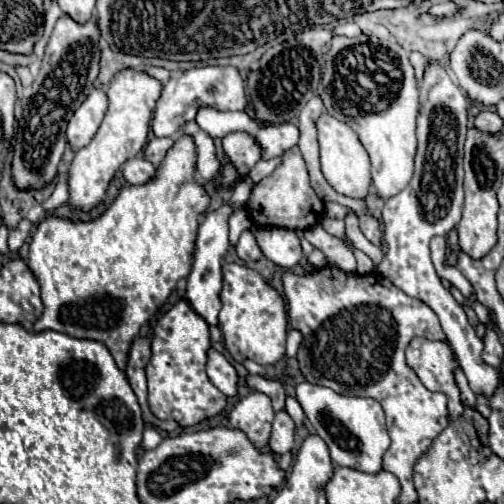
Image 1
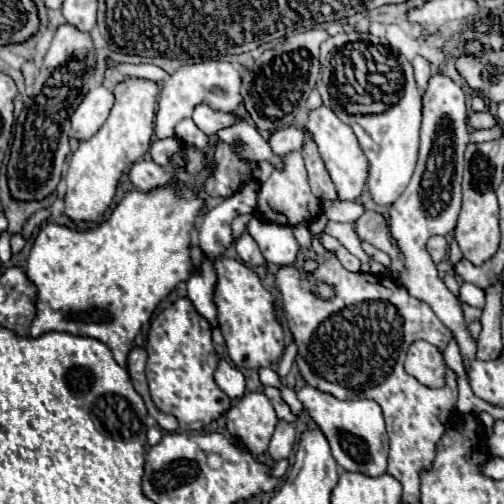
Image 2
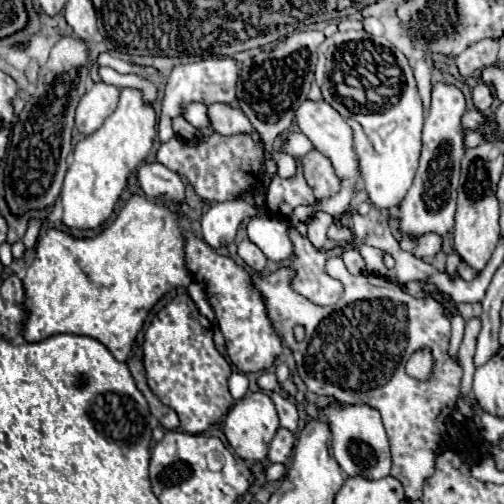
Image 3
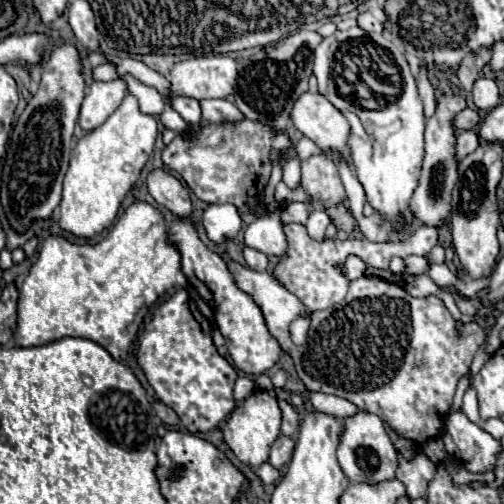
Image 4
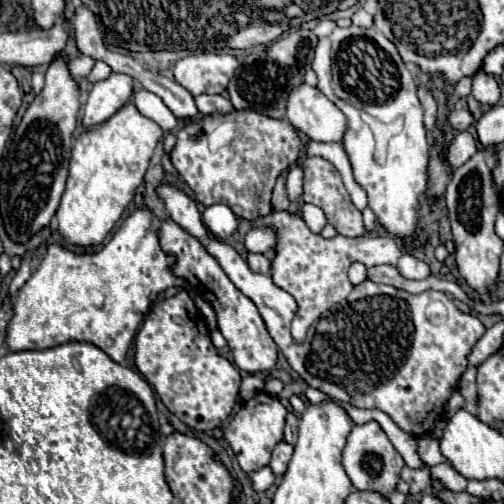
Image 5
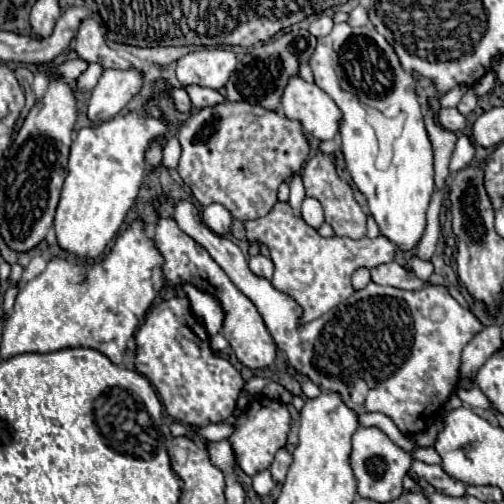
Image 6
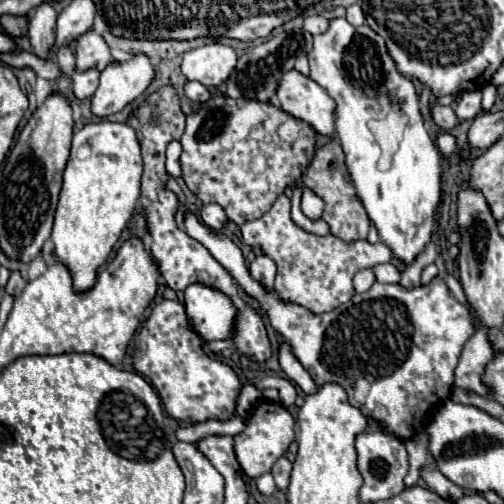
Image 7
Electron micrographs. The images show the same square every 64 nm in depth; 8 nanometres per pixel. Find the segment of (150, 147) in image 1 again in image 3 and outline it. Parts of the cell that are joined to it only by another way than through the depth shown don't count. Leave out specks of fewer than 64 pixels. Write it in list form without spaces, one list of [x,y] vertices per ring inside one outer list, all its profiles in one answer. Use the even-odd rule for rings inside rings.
[[[212,132],[204,142],[184,142],[174,136],[168,142],[162,142],[156,150],[156,160],[166,168],[186,176],[196,192],[210,202],[224,202],[240,196],[246,190],[254,190],[262,182],[264,156],[262,146],[254,144],[250,136],[220,136]]]

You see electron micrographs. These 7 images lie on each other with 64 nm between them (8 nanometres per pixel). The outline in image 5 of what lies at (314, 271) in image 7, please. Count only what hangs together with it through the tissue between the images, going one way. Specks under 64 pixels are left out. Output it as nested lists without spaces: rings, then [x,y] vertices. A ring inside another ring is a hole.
[[[272,212],[266,218],[254,220],[254,224],[272,224],[278,230],[276,258],[272,264],[272,280],[276,286],[284,288],[298,302],[298,312],[292,320],[292,338],[296,344],[302,344],[308,328],[324,314],[328,308],[338,304],[348,296],[352,284],[348,280],[348,264],[352,260],[362,262],[366,268],[376,264],[396,264],[396,260],[404,254],[398,244],[388,236],[360,236],[346,238],[336,234],[334,238],[322,238],[308,230],[302,218],[290,216],[288,212]]]

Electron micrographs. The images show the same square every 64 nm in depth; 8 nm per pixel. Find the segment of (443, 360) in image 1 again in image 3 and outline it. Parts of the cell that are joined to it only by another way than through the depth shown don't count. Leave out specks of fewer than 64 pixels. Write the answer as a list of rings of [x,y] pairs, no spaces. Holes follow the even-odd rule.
[[[422,348],[410,356],[410,360],[406,362],[406,372],[412,378],[428,380],[432,376],[432,366],[434,366],[434,358],[432,358],[430,348]]]

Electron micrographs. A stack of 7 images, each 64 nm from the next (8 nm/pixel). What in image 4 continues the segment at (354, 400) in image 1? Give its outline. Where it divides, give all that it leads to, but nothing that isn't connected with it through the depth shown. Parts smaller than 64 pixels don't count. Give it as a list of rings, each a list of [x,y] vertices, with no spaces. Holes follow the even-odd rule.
[[[358,410],[354,416],[348,416],[342,420],[342,432],[340,432],[340,444],[338,444],[338,462],[344,474],[350,482],[366,482],[376,484],[384,480],[396,478],[396,448],[390,440],[390,436],[384,430],[384,422],[366,410]]]

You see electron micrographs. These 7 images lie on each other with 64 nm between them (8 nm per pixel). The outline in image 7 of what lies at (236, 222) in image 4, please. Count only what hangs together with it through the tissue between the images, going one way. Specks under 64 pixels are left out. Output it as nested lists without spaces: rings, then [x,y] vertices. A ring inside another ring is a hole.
[[[206,204],[206,206],[202,208],[202,212],[200,212],[200,218],[204,220],[206,226],[210,226],[210,228],[216,230],[216,232],[222,230],[224,224],[228,222],[226,212],[224,212],[222,206],[218,206],[218,204]]]

